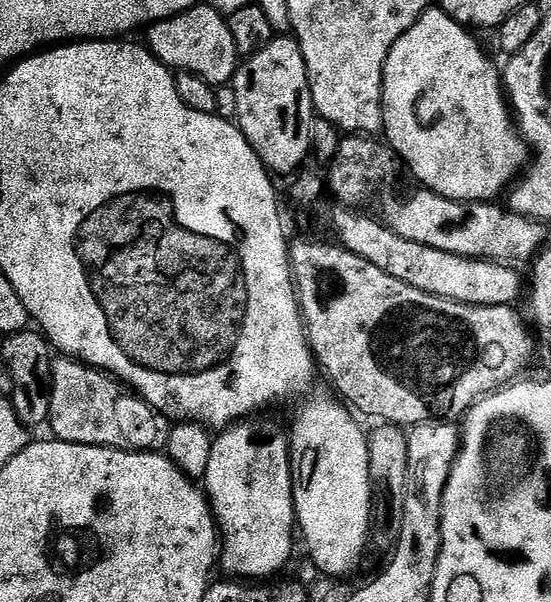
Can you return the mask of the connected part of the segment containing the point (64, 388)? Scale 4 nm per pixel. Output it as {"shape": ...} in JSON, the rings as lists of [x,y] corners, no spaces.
{"shape":[[[61,356],[53,363],[53,396],[47,426],[53,429],[52,437],[58,442],[106,446],[112,450],[161,452],[169,445],[174,423],[166,414],[159,413],[150,402],[126,389],[113,375],[78,359]]]}

